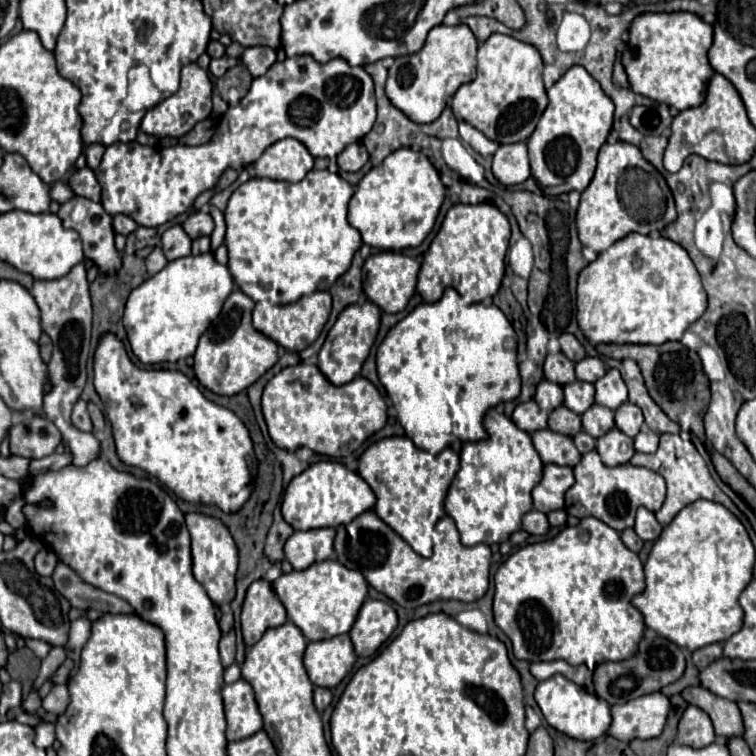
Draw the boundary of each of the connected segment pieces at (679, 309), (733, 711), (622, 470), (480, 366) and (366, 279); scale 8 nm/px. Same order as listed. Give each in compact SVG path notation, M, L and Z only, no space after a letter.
M633 232L633 234L617 240L611 248L607 248L605 252L601 252L597 256L597 260L593 260L587 268L583 268L581 274L579 274L579 278L577 278L577 322L579 322L581 332L585 334L585 338L593 346L597 346L601 342L613 342L613 344L655 344L655 346L659 346L659 344L665 344L669 340L681 340L683 332L705 312L705 308L707 308L707 294L703 290L699 272L697 272L693 260L689 258L687 250L681 244L677 244L677 242L669 240L669 238L657 236L657 234L639 234L639 232Z
M701 686L685 688L681 692L681 696L685 698L687 704L693 704L693 706L697 706L703 712L709 714L717 736L729 738L729 736L741 736L743 734L741 712L739 712L739 708L737 708L737 704L733 700L715 696L713 692L705 690Z
M595 450L587 452L581 458L581 462L573 468L573 472L575 472L575 484L565 494L567 514L575 518L585 518L585 516L599 518L617 532L633 526L635 510L639 506L657 512L665 500L665 480L661 478L661 474L633 464L621 464L613 468L605 466Z
M453 288L433 304L419 304L389 330L377 350L377 372L405 434L431 454L453 440L487 438L483 414L521 392L513 326L497 306L465 304Z
M377 252L371 254L363 264L363 290L371 302L375 302L383 312L401 312L405 310L409 298L415 292L419 262L399 252Z

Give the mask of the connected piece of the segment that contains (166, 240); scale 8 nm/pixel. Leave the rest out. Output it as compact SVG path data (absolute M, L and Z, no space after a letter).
M175 224L163 232L161 246L163 246L167 260L177 260L177 258L191 254L191 238L179 224Z

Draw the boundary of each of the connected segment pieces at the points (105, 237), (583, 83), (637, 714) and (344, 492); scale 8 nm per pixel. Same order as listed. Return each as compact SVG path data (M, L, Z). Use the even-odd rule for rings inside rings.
M73 196L69 202L61 204L57 214L63 220L65 228L73 228L79 232L85 258L91 258L101 272L115 272L121 266L121 258L113 242L113 216L107 214L99 202ZM75 204L83 204L87 208L87 216L83 222L73 222L69 216Z
M583 66L569 68L547 92L549 92L549 106L543 112L535 132L529 136L529 142L527 142L533 178L537 180L537 184L541 186L541 190L545 194L561 194L561 192L569 192L569 190L583 192L595 174L597 152L599 152L601 144L607 140L607 134L611 130L615 106L613 106L611 98L601 90L599 82Z
M651 692L625 704L615 704L611 706L613 722L609 734L621 742L657 738L663 732L669 708L669 698L661 692Z
M321 460L297 474L283 494L281 514L295 530L311 528L337 528L349 524L357 514L371 510L375 504L375 494L369 484L353 470L347 470L341 462Z

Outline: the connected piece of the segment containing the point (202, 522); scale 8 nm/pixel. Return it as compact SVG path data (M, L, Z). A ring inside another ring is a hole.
M199 512L185 514L187 530L191 534L191 556L193 556L193 576L205 588L207 596L215 602L215 606L229 604L235 596L235 572L237 572L237 544L229 532L229 528L213 516L205 516Z

